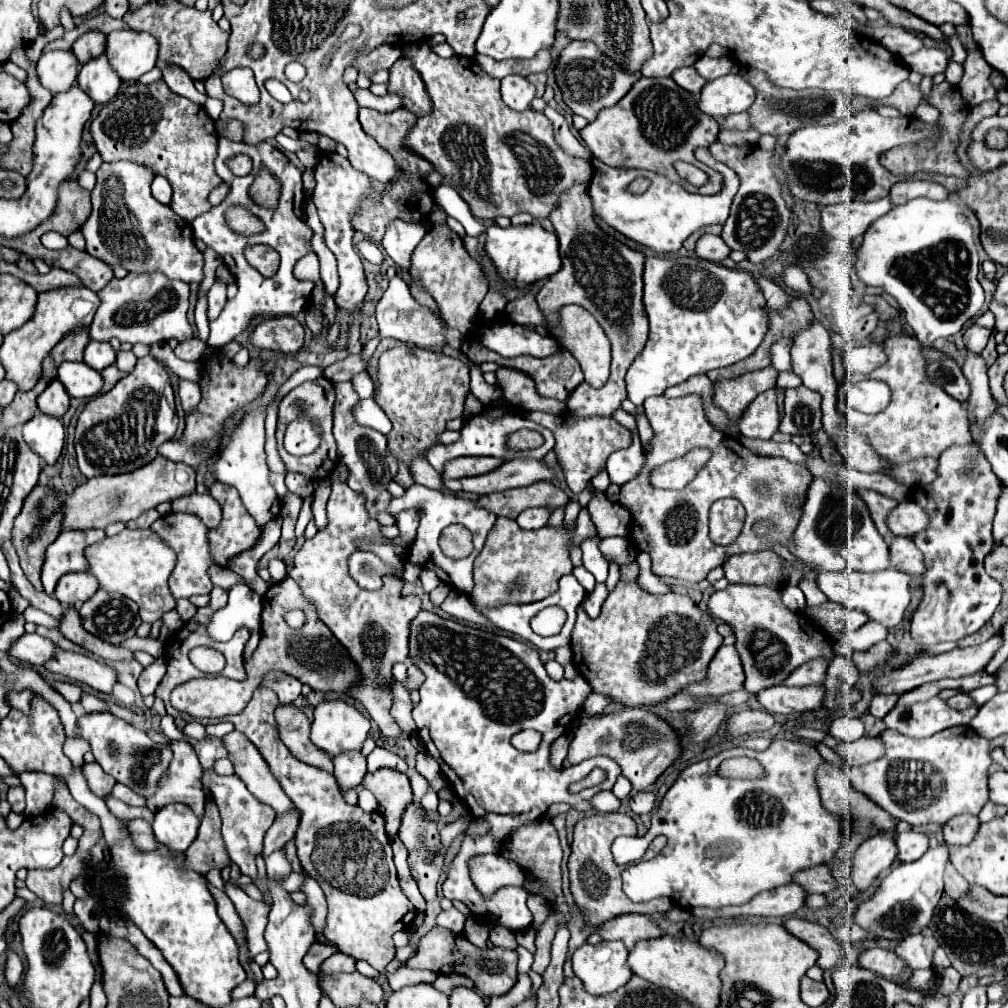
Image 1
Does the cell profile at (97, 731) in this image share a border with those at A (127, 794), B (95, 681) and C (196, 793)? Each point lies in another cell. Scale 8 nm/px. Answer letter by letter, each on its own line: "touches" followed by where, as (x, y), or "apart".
A: touches (131, 789)
B: apart
C: touches (163, 773)

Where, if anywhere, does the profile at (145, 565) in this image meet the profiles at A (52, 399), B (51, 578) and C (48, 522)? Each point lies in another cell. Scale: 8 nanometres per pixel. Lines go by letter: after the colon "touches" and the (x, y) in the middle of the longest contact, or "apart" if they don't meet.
A: apart
B: touches (86, 548)
C: apart

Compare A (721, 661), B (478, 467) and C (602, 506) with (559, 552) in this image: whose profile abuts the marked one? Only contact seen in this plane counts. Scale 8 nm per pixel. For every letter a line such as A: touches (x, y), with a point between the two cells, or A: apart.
A: apart
B: apart
C: touches (592, 521)

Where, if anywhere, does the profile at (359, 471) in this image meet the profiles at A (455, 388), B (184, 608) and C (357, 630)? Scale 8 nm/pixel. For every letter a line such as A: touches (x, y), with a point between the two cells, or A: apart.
A: touches (387, 443)
B: apart
C: touches (364, 499)

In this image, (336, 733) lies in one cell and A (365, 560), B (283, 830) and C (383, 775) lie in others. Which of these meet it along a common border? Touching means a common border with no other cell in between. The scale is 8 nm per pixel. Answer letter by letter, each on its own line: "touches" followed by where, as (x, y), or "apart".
A: apart
B: apart
C: apart

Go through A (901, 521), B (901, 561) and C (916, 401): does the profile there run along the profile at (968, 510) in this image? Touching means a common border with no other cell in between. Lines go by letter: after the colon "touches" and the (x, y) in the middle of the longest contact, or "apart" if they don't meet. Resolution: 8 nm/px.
A: touches (927, 516)
B: touches (922, 553)
C: touches (938, 460)

